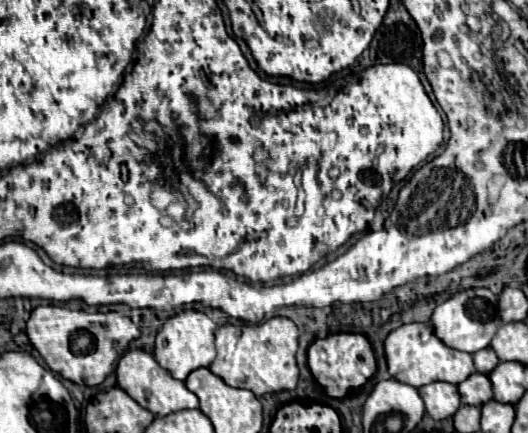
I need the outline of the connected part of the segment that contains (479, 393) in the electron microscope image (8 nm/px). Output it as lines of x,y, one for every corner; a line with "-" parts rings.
474,372
464,382
460,382
458,390
460,390
460,396
462,396
462,404
482,406
482,404
492,400
490,378
486,374
480,374
480,372

